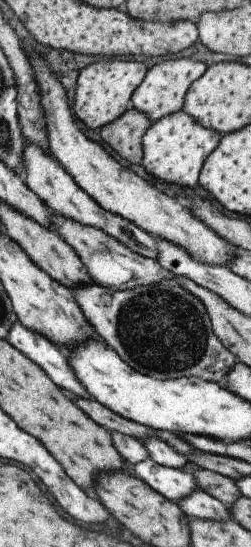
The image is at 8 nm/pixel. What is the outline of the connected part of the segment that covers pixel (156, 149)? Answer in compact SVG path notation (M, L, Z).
M180 110L159 118L146 129L141 138L143 153L139 164L154 180L194 188L204 159L216 148L220 137L220 133L205 129Z

